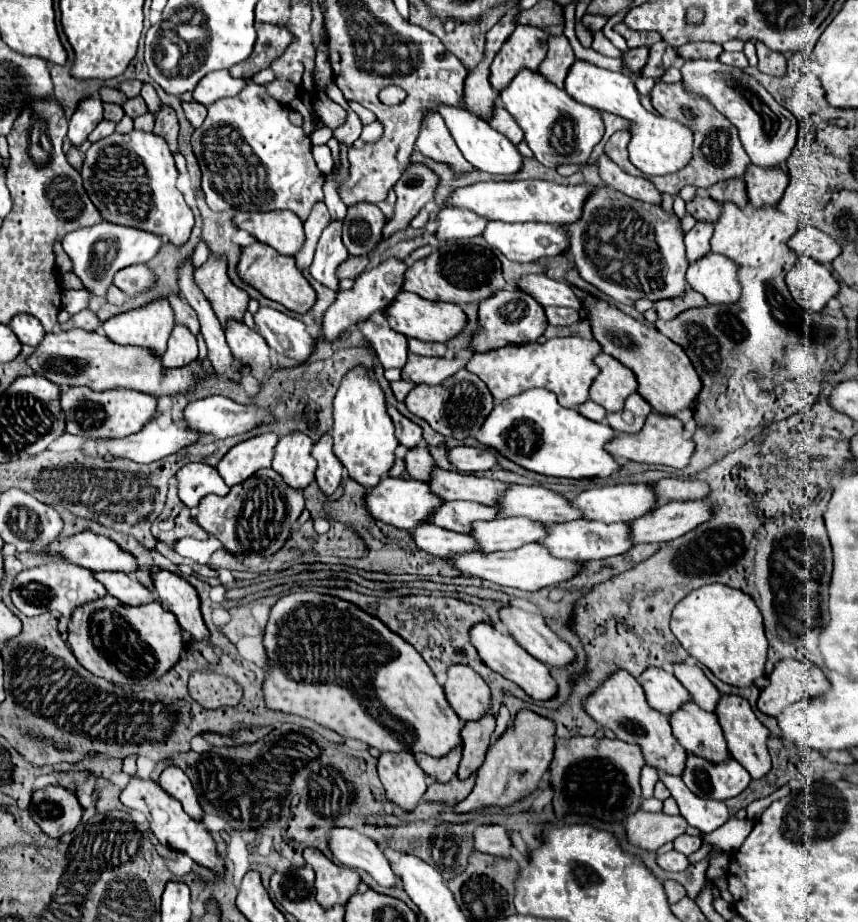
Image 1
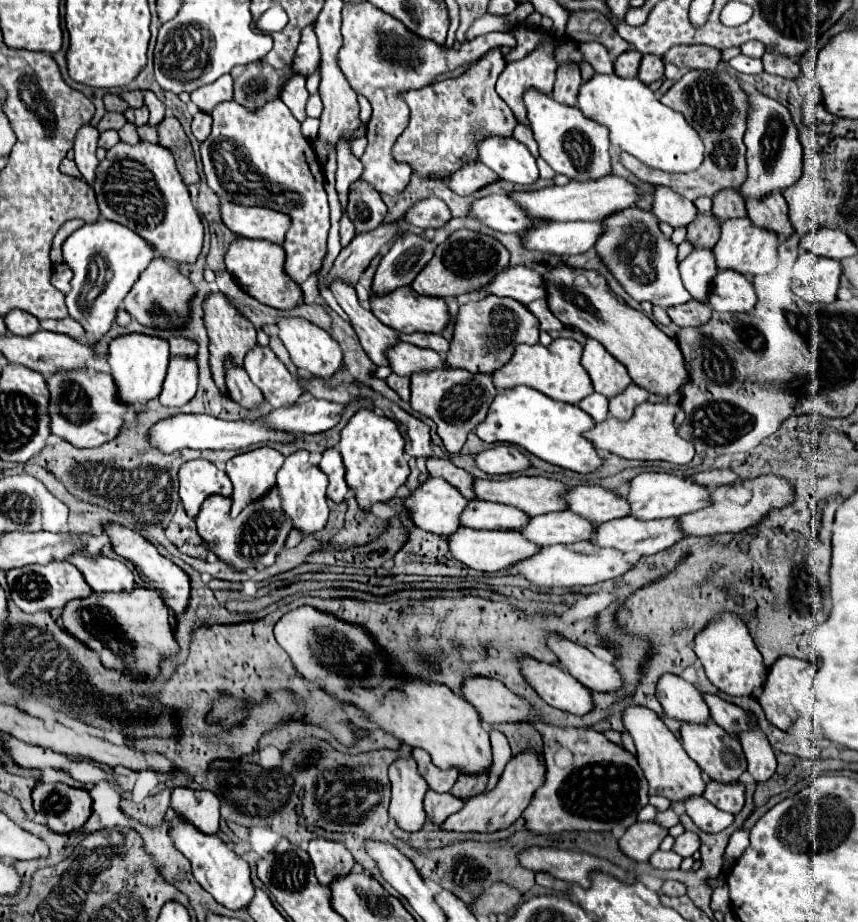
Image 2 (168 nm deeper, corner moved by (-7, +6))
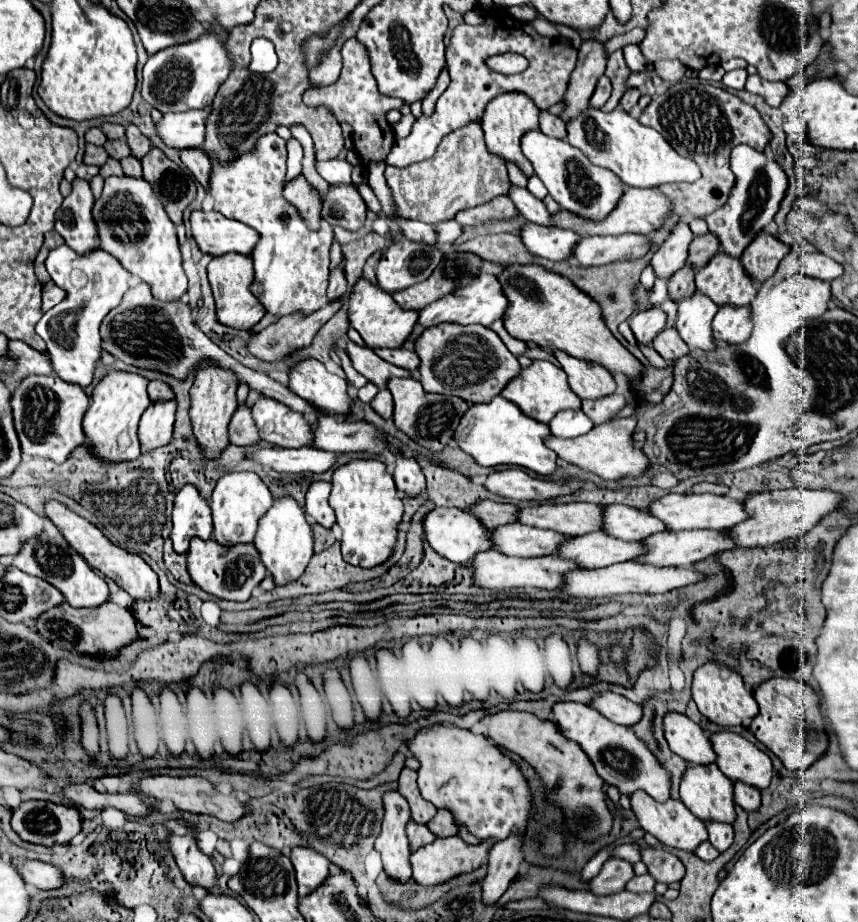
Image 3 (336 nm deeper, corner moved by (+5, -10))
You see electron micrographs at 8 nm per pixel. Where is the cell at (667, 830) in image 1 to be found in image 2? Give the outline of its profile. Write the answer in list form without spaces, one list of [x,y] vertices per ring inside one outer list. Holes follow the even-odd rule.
[[[640,822],[640,824],[632,824],[624,832],[624,836],[618,840],[618,846],[622,854],[626,854],[628,858],[636,862],[646,862],[658,850],[666,834],[668,830],[660,828],[654,822]]]

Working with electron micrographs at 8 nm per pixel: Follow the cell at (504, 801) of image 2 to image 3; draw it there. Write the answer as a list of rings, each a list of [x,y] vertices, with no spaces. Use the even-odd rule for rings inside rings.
[[[448,836],[448,838],[436,838],[432,844],[418,848],[412,856],[410,856],[410,864],[412,864],[412,876],[416,882],[420,884],[438,884],[444,882],[452,876],[458,876],[462,872],[472,872],[478,866],[482,866],[488,858],[490,848],[494,846],[494,840],[480,840],[478,844],[468,844],[462,836]]]

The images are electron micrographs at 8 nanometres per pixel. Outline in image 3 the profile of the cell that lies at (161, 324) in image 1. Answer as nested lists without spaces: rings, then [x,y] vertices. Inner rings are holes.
[[[114,370],[108,372],[92,392],[92,404],[84,416],[84,432],[88,436],[88,444],[92,444],[94,452],[104,460],[132,460],[140,454],[138,440],[138,424],[144,408],[148,408],[148,378],[136,372]]]

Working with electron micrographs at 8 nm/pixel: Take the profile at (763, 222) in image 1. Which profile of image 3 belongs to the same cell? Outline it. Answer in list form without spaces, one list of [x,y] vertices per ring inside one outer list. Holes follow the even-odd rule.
[[[718,252],[706,266],[696,270],[696,288],[718,306],[748,306],[758,292],[758,284],[744,270],[740,258],[724,252]]]

